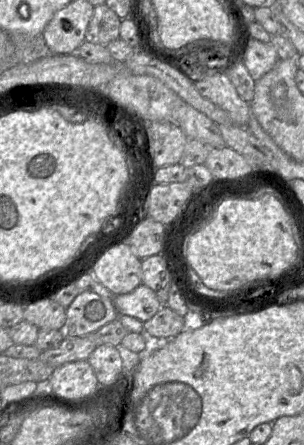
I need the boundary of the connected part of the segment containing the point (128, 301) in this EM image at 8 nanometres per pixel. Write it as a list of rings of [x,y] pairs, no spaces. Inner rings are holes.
[[[141,284],[132,292],[113,297],[119,315],[128,315],[141,322],[150,320],[162,307],[156,293]]]

